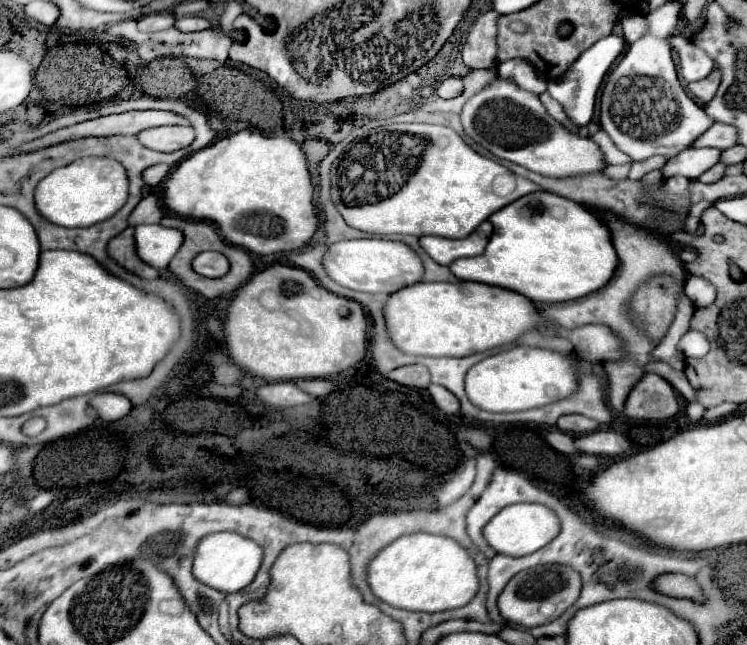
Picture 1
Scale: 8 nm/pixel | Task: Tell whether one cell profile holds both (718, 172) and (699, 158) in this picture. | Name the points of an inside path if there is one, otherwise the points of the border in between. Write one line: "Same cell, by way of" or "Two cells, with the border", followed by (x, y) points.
Two cells, with the border (698, 180), (698, 177), (700, 177), (702, 173), (706, 173), (708, 169), (712, 169), (714, 165), (717, 165), (720, 162)

